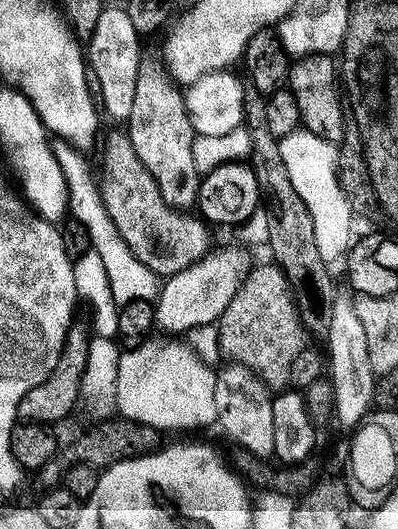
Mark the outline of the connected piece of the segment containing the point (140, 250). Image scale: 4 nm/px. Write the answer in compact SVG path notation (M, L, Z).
M111 130L103 140L103 178L102 198L107 212L110 214L120 236L130 246L134 256L161 278L168 278L187 268L204 257L212 247L208 225L192 214L184 214L166 204L154 177L147 172L142 162L135 156L134 146L126 131Z

